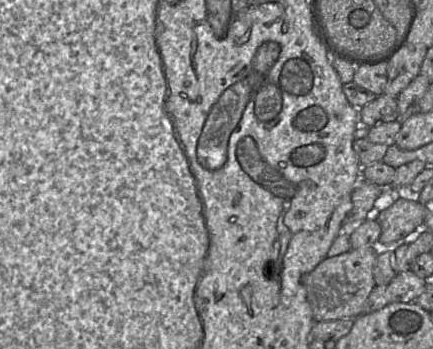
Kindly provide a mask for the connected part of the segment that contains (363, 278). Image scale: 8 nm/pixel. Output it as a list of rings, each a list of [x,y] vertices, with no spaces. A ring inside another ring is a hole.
[[[379,247],[351,249],[343,254],[327,257],[312,272],[302,277],[314,323],[356,318],[362,314],[364,304],[376,286],[374,265],[378,249]]]

